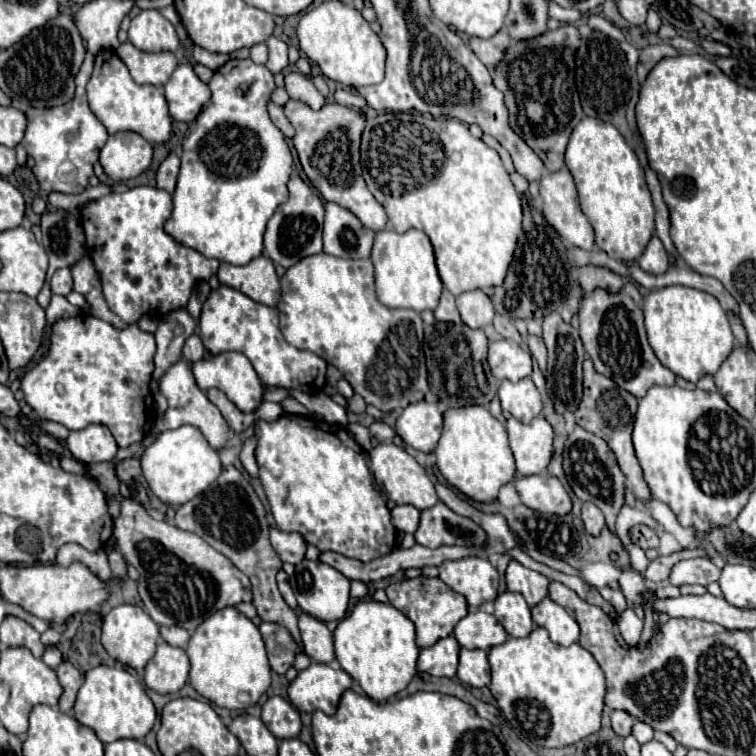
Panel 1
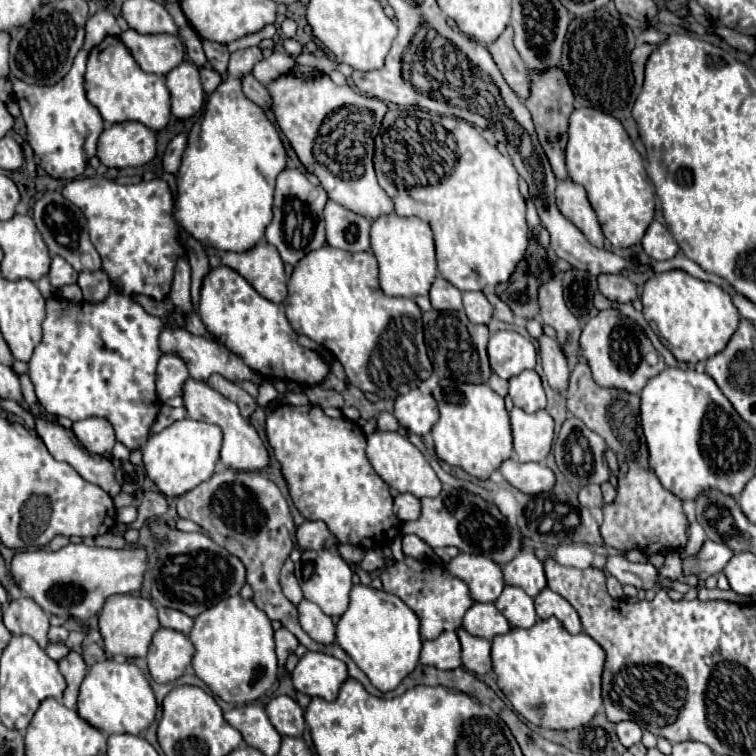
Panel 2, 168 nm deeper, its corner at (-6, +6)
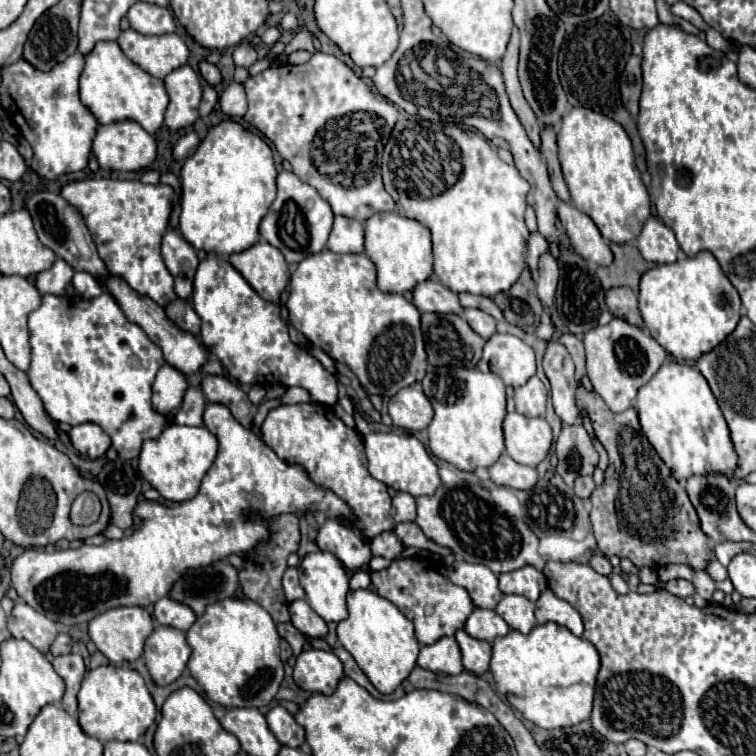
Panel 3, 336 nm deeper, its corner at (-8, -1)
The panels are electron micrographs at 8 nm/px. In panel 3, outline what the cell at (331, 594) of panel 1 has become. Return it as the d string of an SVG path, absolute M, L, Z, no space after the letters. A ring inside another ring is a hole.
M317 551L317 553L309 553L301 565L299 565L299 573L301 573L301 583L303 589L307 593L307 603L311 605L311 609L323 617L327 623L329 621L343 621L347 619L347 603L345 597L349 593L349 575L345 571L345 567L339 563L339 559L335 559L335 555L327 553L327 551ZM305 563L305 569L303 569Z

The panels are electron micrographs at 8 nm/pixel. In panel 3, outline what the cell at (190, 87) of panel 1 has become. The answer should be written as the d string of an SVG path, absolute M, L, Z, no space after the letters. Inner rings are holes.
M183 65L165 77L165 89L171 99L165 111L165 125L173 131L193 125L199 119L199 101L201 101L199 75L189 65Z

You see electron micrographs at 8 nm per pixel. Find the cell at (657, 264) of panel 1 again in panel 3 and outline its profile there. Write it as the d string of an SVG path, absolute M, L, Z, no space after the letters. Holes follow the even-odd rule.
M649 217L643 225L641 235L637 237L637 247L647 261L653 263L675 263L679 243L675 233L659 219Z

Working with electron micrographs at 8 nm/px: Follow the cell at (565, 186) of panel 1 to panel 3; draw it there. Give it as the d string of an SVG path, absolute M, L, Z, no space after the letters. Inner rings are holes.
M565 201L557 203L557 211L575 253L579 253L585 261L591 261L595 265L611 265L613 253L603 241L593 219L587 213L579 211L573 203Z

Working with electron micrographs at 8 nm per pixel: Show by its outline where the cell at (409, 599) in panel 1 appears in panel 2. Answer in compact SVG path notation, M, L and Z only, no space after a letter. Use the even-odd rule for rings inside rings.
M405 556L403 562L389 562L379 574L383 582L383 590L399 596L419 618L419 632L425 640L437 638L445 630L457 630L465 612L471 608L473 600L469 596L469 588L463 580L445 572L441 564L435 562L419 562L411 556Z

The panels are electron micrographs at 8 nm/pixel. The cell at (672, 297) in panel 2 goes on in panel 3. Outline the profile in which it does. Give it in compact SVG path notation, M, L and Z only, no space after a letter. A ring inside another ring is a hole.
M709 251L673 265L657 265L641 277L639 311L651 337L671 353L679 363L697 361L715 349L741 319L741 301L737 289L721 271Z

